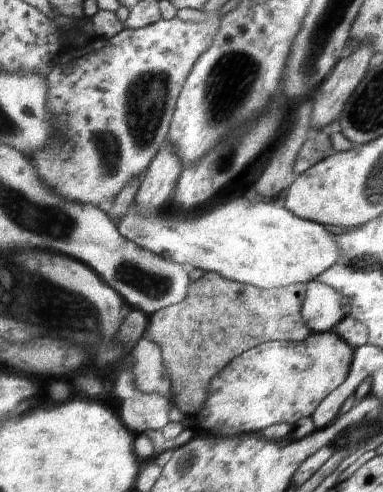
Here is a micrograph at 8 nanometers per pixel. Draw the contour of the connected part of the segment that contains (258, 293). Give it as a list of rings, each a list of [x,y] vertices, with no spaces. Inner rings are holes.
[[[205,272],[188,286],[184,301],[149,317],[142,341],[157,343],[163,351],[172,388],[169,400],[186,417],[195,417],[208,398],[208,385],[216,374],[246,350],[265,341],[301,342],[311,336],[302,310],[307,286],[294,284],[265,290]]]

